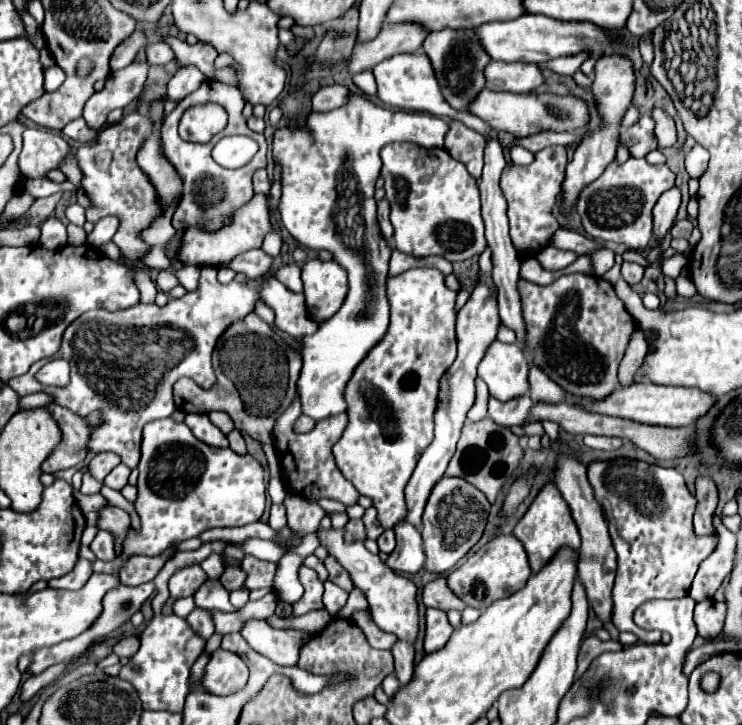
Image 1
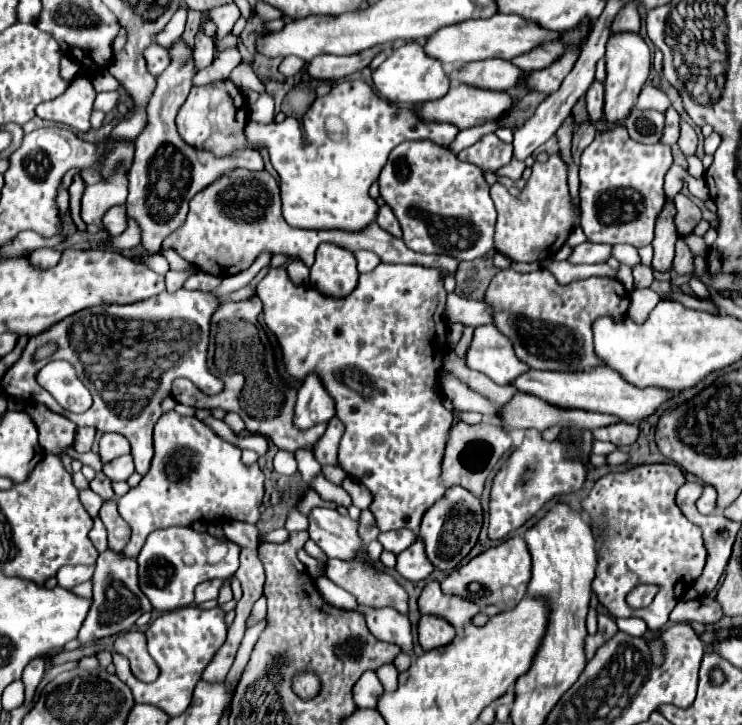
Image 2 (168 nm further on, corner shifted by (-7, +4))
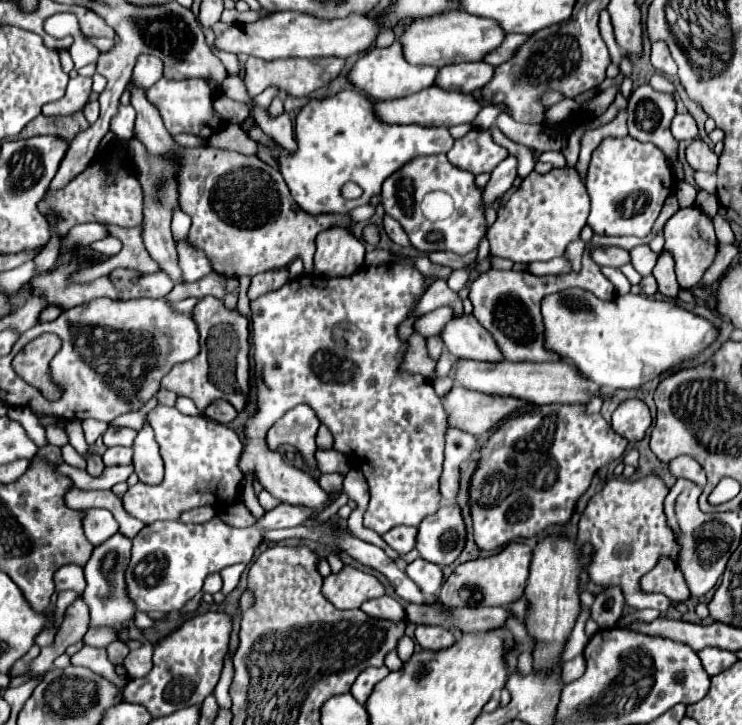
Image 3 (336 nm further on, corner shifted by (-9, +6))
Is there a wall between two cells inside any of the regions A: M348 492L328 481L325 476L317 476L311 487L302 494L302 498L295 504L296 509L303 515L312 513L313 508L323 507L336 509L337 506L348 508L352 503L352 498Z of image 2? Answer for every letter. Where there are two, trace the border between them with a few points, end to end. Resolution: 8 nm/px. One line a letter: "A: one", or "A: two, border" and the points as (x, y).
A: two, border (311, 486), (324, 499), (333, 501), (337, 505)

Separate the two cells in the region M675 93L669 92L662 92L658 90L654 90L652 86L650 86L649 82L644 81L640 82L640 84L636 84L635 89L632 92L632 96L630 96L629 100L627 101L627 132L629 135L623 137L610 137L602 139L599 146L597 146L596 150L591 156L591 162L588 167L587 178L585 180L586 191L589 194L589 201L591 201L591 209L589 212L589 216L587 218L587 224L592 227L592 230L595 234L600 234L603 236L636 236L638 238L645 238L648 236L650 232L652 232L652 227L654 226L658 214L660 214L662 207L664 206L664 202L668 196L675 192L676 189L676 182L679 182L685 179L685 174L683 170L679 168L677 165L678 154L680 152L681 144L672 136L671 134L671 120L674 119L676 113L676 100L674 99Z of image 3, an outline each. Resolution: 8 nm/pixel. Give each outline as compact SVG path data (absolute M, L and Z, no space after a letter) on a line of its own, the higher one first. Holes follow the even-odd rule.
M647 81L640 82L640 84L636 84L625 110L627 110L628 115L627 132L629 135L642 143L654 144L664 151L668 162L671 162L676 182L679 182L685 179L685 174L677 165L681 144L671 134L671 120L677 114L674 96L675 93L654 90Z
M627 135L602 139L591 156L585 185L591 201L587 224L595 234L645 238L652 232L664 202L675 192L676 179L664 151Z

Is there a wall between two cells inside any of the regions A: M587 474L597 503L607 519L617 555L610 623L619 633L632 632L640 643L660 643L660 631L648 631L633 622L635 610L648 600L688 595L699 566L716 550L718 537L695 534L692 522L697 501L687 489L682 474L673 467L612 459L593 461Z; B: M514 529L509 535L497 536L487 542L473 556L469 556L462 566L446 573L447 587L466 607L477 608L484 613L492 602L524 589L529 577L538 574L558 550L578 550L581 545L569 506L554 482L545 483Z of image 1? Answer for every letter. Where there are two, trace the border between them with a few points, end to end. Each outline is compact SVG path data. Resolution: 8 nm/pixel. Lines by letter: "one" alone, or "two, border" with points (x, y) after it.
A: one
B: two, border (513, 533), (523, 546), (532, 574)

